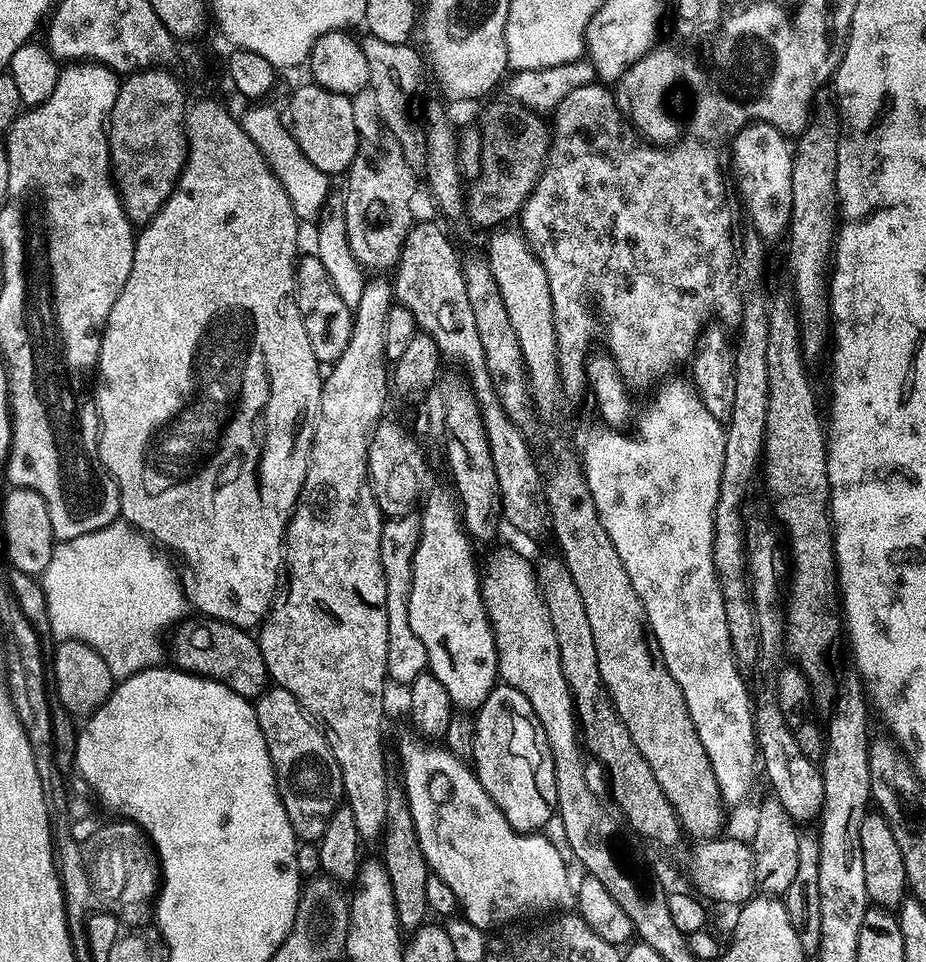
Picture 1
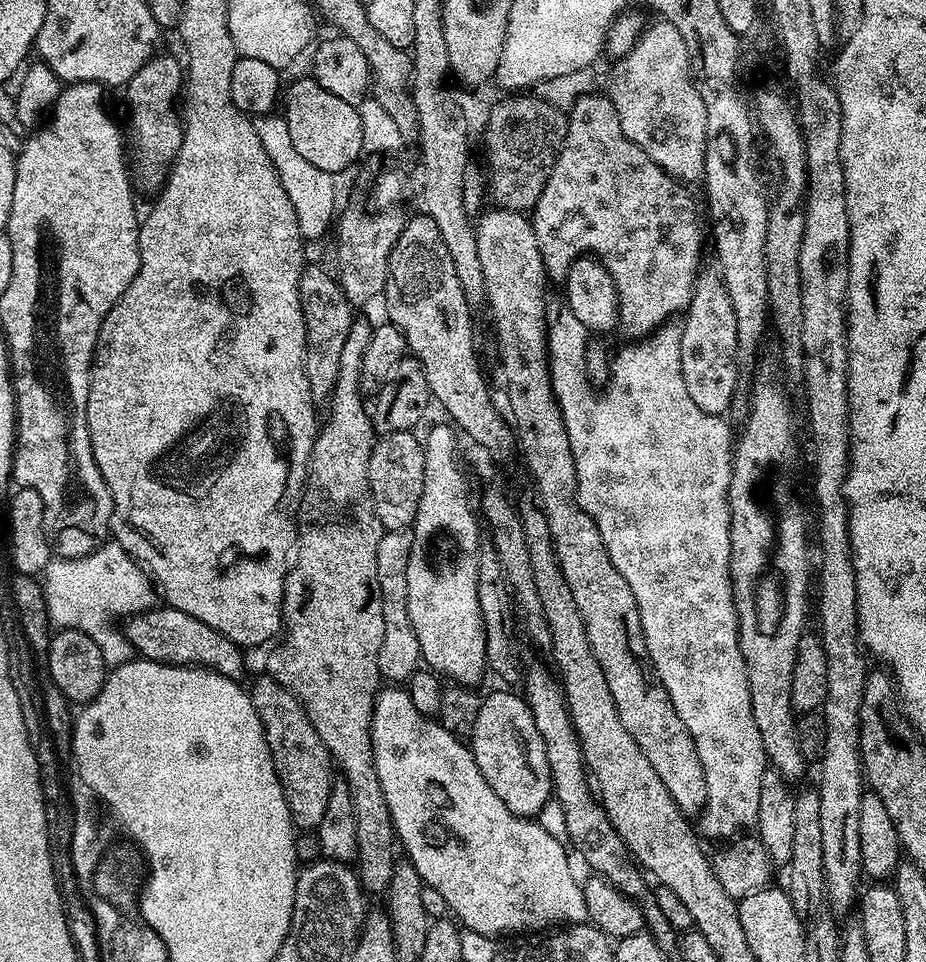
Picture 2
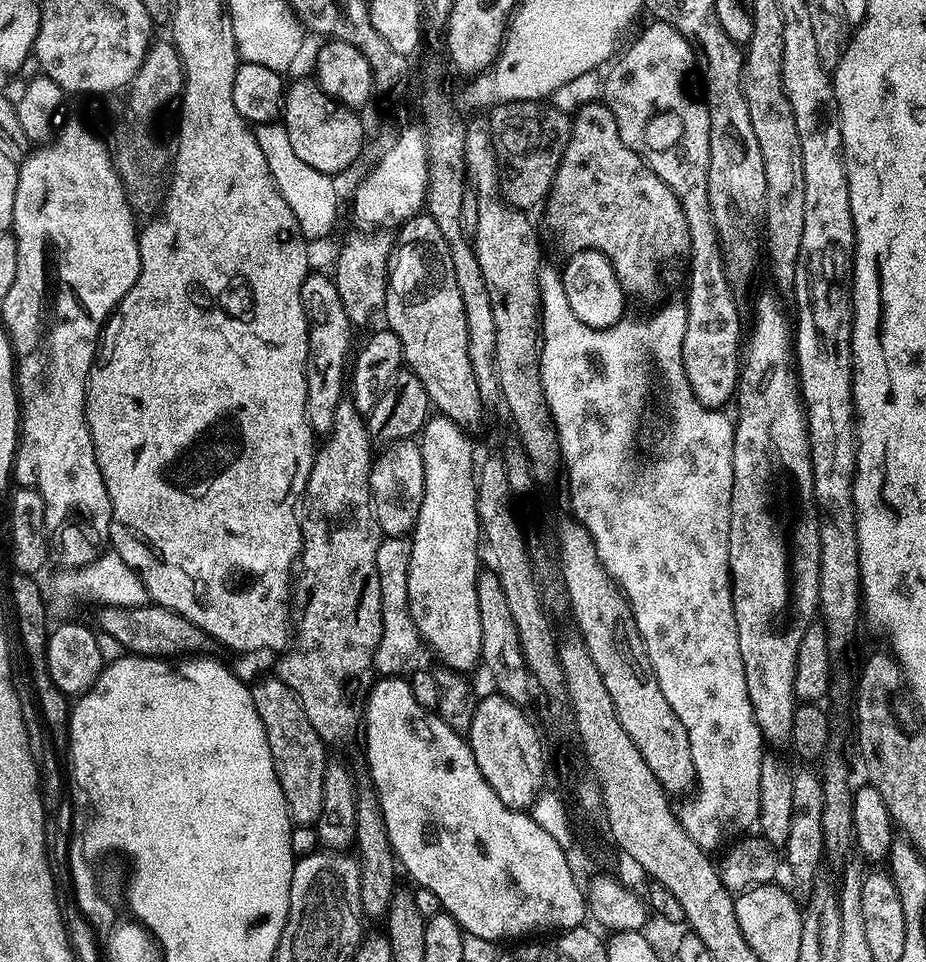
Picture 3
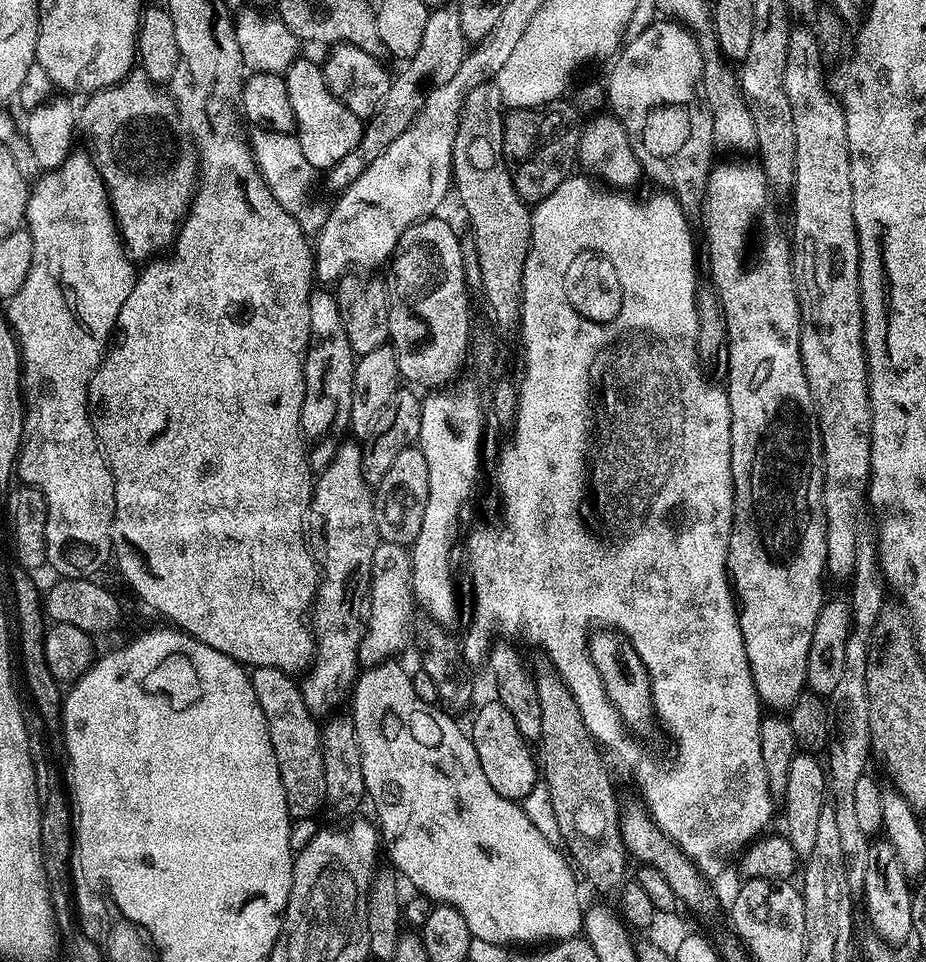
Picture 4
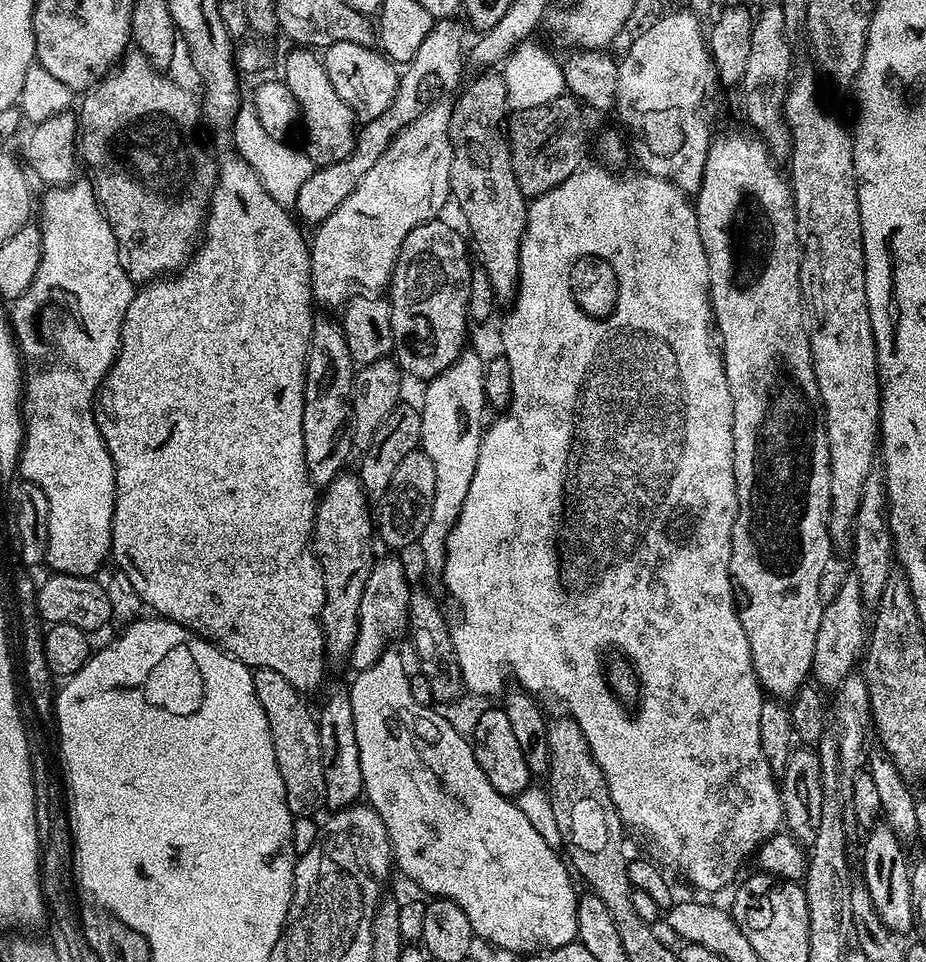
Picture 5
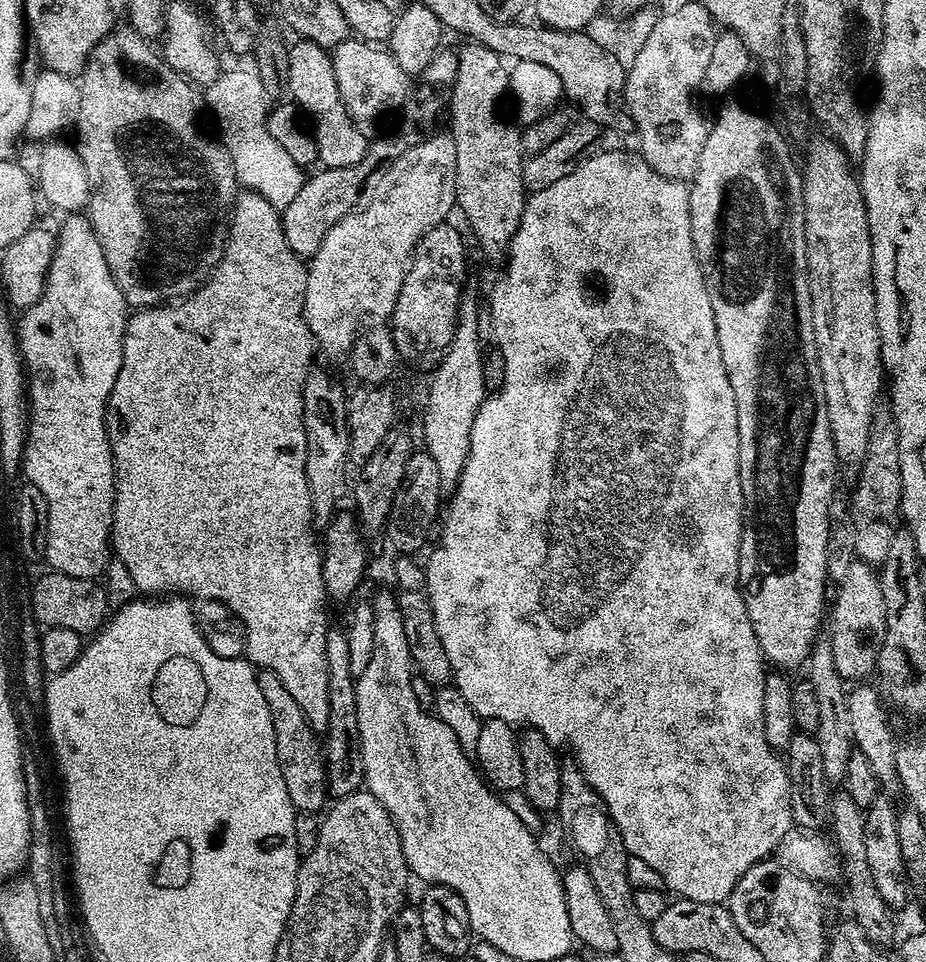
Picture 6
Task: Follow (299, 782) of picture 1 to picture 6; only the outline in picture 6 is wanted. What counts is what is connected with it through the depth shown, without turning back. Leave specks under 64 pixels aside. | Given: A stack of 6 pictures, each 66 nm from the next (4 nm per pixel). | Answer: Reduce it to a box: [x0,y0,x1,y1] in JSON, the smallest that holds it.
[257,671,326,814]

